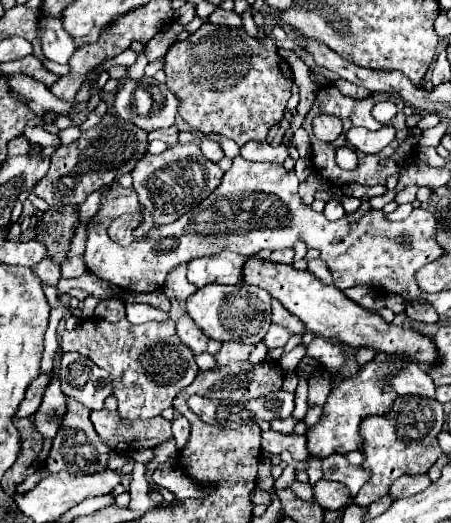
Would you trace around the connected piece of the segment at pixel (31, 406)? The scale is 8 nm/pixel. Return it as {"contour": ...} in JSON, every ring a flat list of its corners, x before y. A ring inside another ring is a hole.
{"contour":[[40,375,38,379,34,379,34,381,28,385,28,391,26,391,26,395,24,395,24,403,20,403,20,407,18,407,18,411,16,411,16,417,30,417,30,415,38,409,48,381,50,381,50,375]]}

